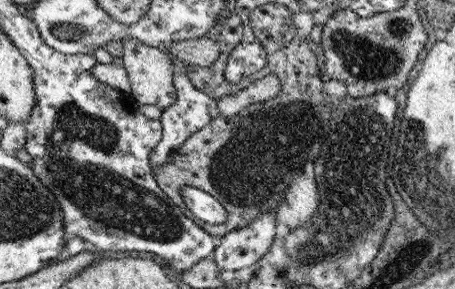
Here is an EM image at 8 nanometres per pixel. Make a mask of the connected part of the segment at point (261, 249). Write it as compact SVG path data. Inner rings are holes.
M274 212L260 214L246 227L229 231L221 237L212 258L221 271L238 271L256 263L276 238Z

